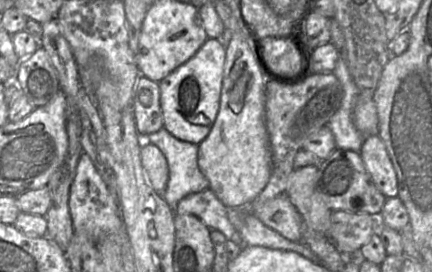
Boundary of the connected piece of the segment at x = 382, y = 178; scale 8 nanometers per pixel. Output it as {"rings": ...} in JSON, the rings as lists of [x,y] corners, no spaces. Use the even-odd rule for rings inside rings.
{"rings":[[[378,135],[364,137],[359,154],[377,189],[386,198],[397,197],[396,172],[382,139]]]}

